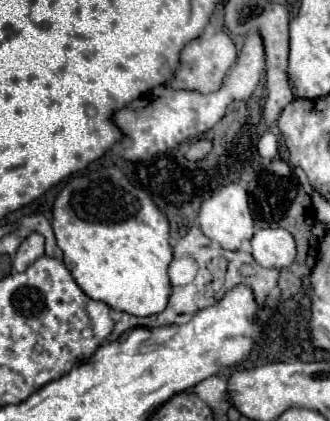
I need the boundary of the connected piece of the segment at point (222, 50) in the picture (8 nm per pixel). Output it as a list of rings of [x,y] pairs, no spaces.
[[[218,32],[204,40],[202,38],[192,40],[182,52],[182,60],[184,60],[182,70],[178,70],[176,80],[172,80],[172,86],[178,90],[196,90],[200,94],[210,94],[222,86],[226,72],[236,62],[236,46],[226,32]]]

